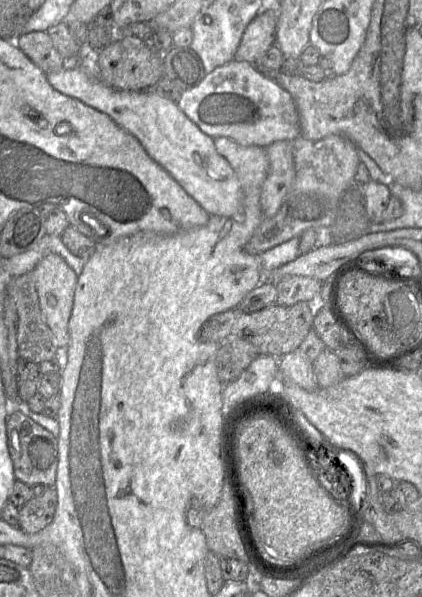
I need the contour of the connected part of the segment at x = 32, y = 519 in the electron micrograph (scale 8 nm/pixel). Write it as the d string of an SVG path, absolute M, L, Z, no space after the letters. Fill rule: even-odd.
M48 487L46 491L37 497L33 497L19 508L18 527L26 533L35 534L48 526L54 518L57 507L57 491L55 487Z

